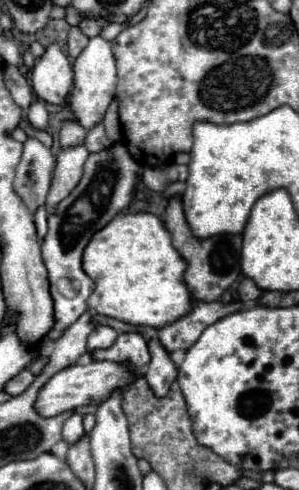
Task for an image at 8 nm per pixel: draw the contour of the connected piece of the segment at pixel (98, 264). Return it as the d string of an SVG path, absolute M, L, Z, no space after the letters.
M120 213L98 231L84 249L84 271L96 281L88 307L100 315L132 325L160 329L192 311L192 295L184 283L188 263L174 249L164 223L152 213Z

